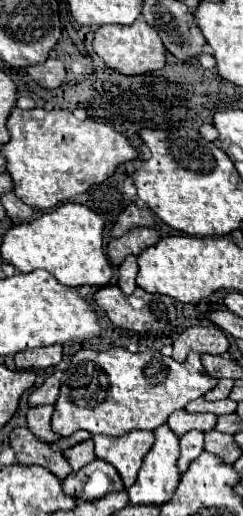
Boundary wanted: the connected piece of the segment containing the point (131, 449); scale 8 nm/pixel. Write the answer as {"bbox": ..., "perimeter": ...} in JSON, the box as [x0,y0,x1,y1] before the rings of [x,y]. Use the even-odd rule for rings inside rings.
{"bbox":[94,432,154,488],"perimeter":[[[130,432],[122,438],[94,436],[94,444],[96,456],[110,462],[120,472],[124,486],[130,488],[146,452],[150,452],[150,448],[154,446],[154,432]]]}

